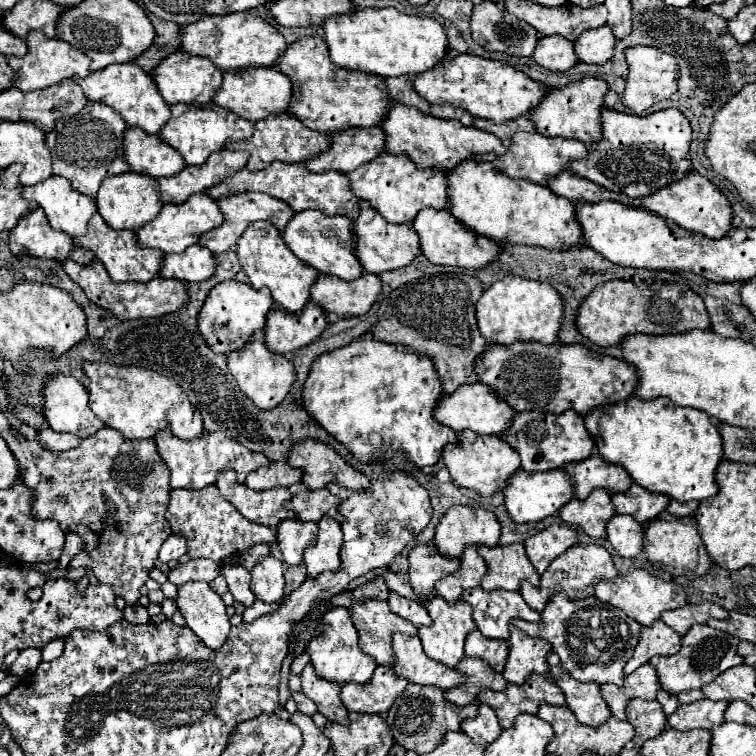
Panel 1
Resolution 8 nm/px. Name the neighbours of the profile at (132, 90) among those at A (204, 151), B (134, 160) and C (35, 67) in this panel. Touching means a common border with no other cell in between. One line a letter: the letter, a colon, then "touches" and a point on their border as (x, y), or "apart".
A: touches (167, 120)
B: touches (143, 130)
C: touches (83, 77)

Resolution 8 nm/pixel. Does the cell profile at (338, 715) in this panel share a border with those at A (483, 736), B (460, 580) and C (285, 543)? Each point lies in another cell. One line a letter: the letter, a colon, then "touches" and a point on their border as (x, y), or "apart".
A: apart
B: apart
C: apart

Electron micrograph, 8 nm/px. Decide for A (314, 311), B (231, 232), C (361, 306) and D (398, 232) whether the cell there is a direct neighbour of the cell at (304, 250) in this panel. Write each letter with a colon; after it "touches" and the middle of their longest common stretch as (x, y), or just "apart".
A: apart
B: touches (287, 223)
C: touches (340, 277)
D: touches (356, 247)

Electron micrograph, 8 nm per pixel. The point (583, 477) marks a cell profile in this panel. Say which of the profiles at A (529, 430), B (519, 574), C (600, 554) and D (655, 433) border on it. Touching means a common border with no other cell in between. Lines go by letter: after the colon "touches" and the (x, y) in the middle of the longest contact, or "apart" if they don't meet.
A: touches (579, 460)
B: apart
C: apart
D: touches (616, 463)

